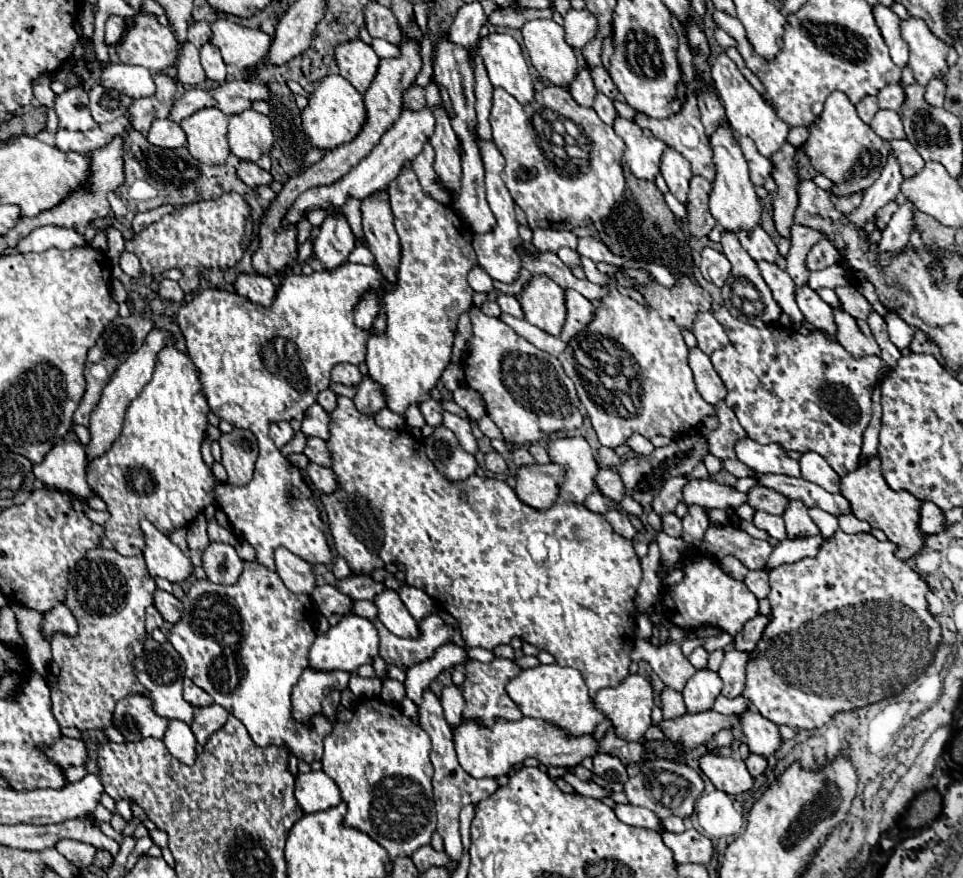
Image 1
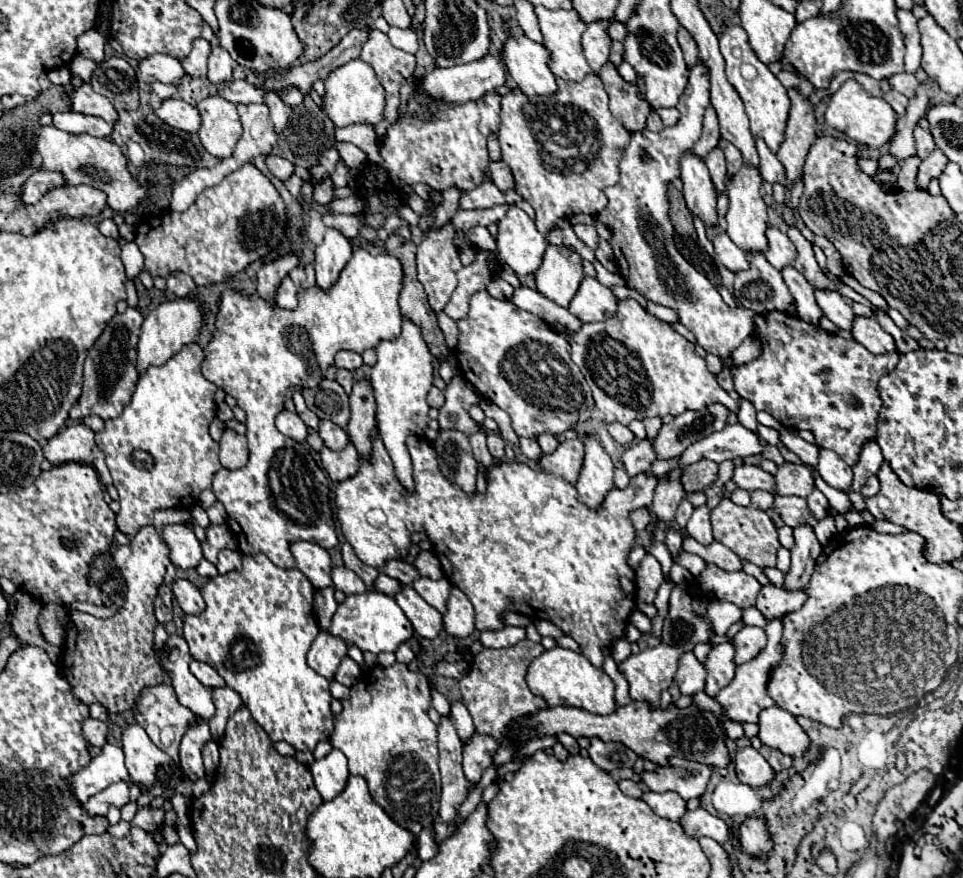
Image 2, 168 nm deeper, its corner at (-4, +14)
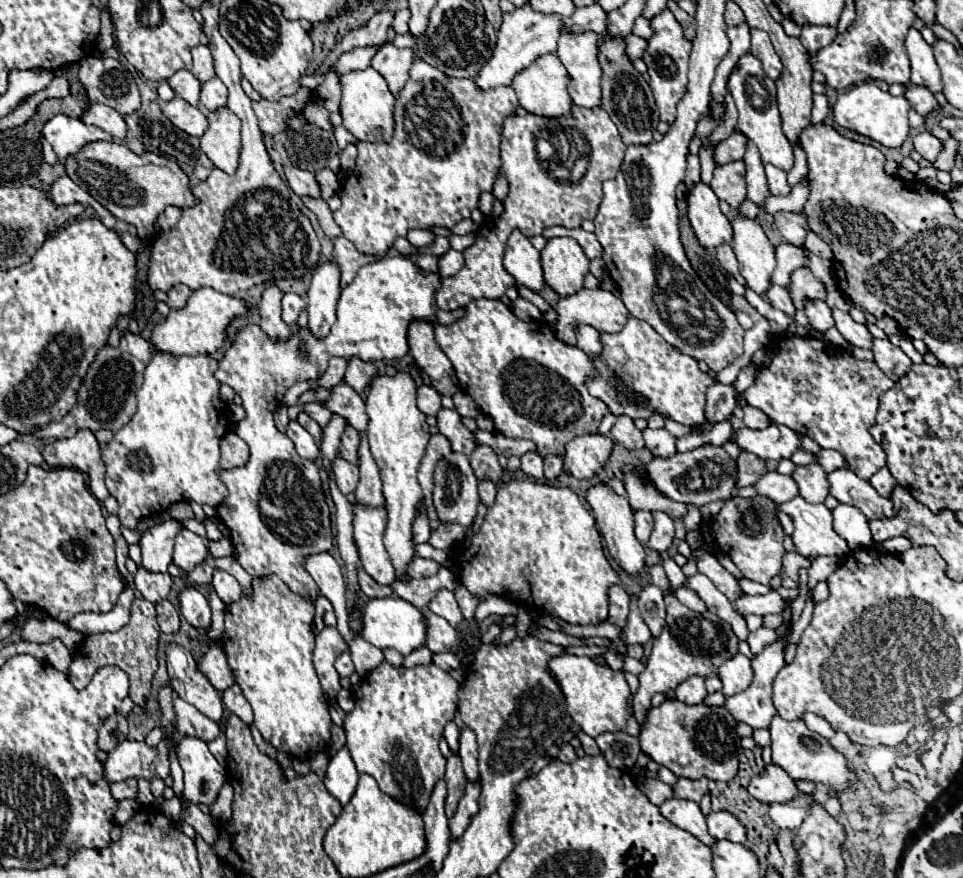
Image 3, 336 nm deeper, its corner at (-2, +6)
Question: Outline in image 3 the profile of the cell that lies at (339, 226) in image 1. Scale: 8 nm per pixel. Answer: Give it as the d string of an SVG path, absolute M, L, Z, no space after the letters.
M331 261L317 265L311 277L311 287L307 291L307 311L309 311L309 329L315 337L325 337L335 323L335 305L341 293L339 287L341 269Z

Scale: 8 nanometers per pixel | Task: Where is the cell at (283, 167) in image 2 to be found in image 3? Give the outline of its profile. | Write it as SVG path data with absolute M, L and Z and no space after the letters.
M285 167L285 179L289 187L297 195L309 195L309 197L319 197L319 185L315 181L315 175L297 167Z

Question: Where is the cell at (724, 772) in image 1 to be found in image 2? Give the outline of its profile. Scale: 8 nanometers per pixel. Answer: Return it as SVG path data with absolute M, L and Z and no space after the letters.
M745 747L737 751L735 757L735 771L741 783L749 787L763 787L769 785L775 779L773 767L767 763L767 759L753 747Z

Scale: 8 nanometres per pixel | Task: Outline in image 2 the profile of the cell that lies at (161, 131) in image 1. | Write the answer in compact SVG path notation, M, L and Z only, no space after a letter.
M179 97L165 99L163 105L159 109L155 109L155 115L159 119L167 121L167 125L183 129L183 131L197 131L201 127L199 111L191 103L179 99Z

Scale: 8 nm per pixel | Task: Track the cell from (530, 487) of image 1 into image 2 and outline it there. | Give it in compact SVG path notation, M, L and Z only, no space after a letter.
M575 437L559 443L555 453L543 455L539 463L545 467L545 471L553 475L563 475L569 483L575 483L583 467L583 457L585 457L583 439Z

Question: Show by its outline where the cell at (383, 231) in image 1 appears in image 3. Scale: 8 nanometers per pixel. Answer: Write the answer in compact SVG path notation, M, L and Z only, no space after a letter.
M413 319L409 323L407 339L415 363L431 377L435 389L443 395L453 395L459 389L457 377L453 373L451 361L435 341L433 323Z

